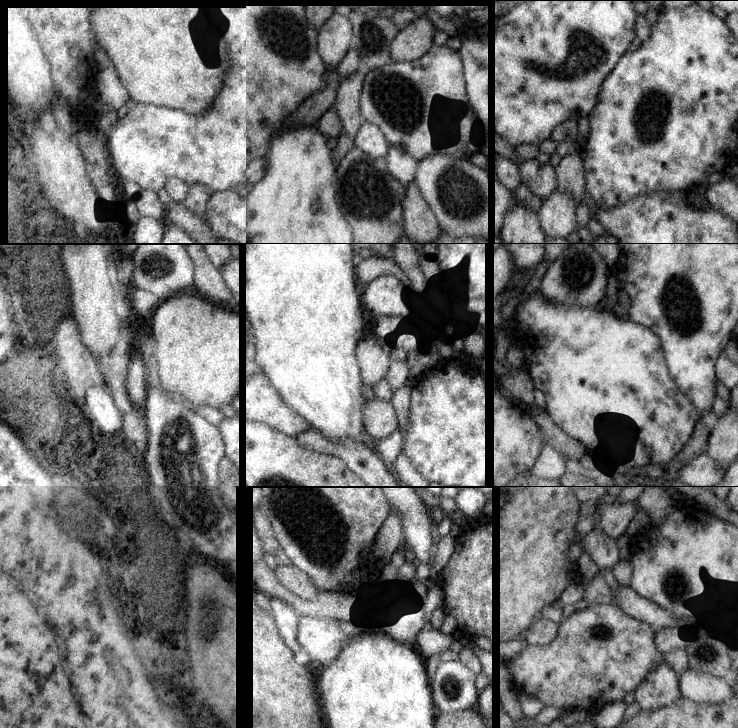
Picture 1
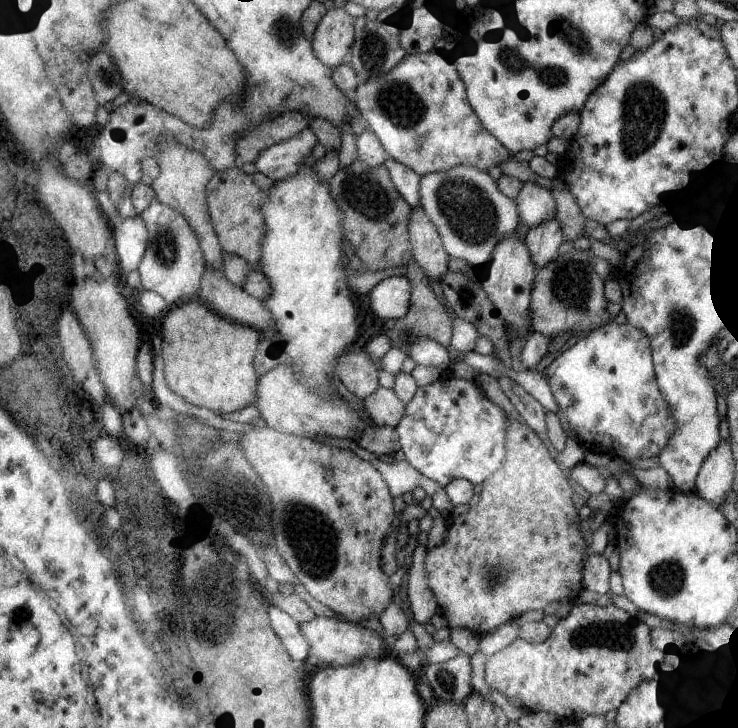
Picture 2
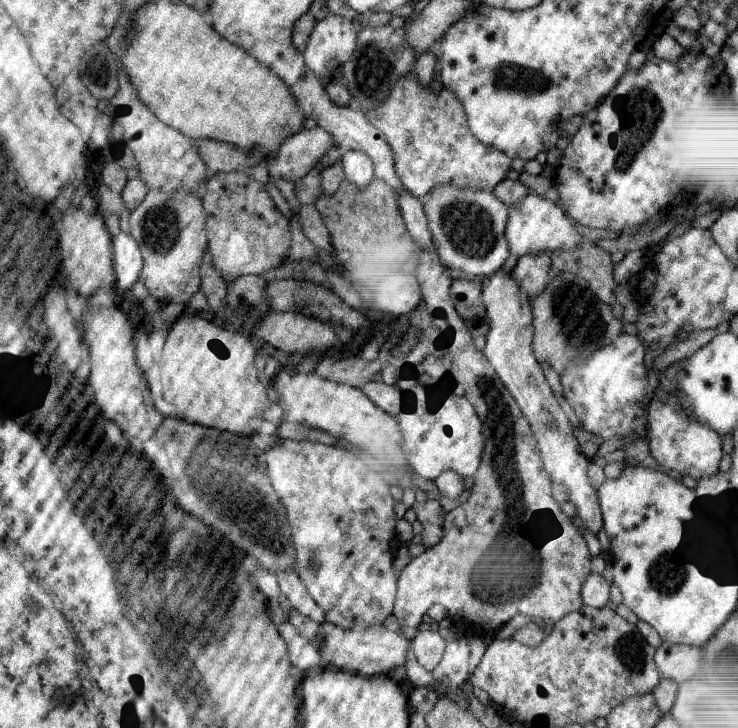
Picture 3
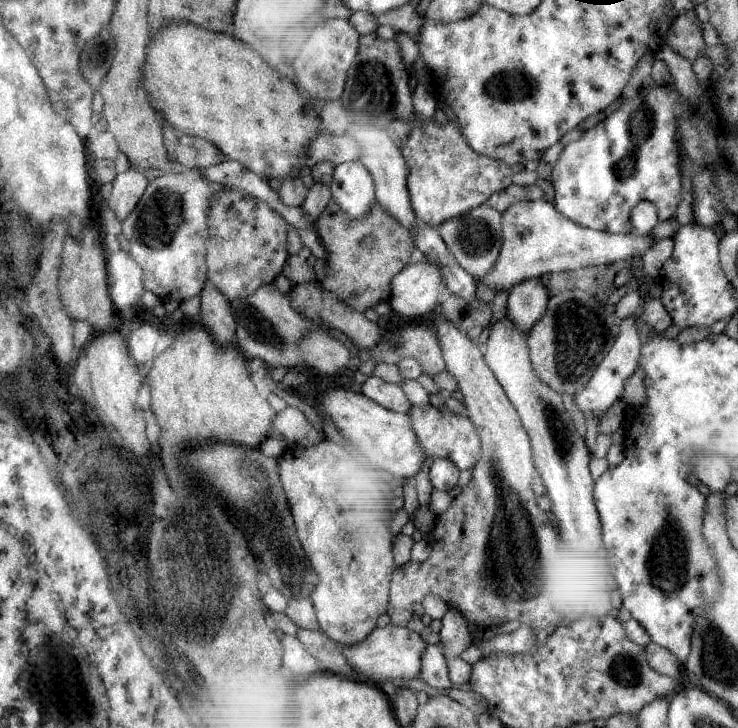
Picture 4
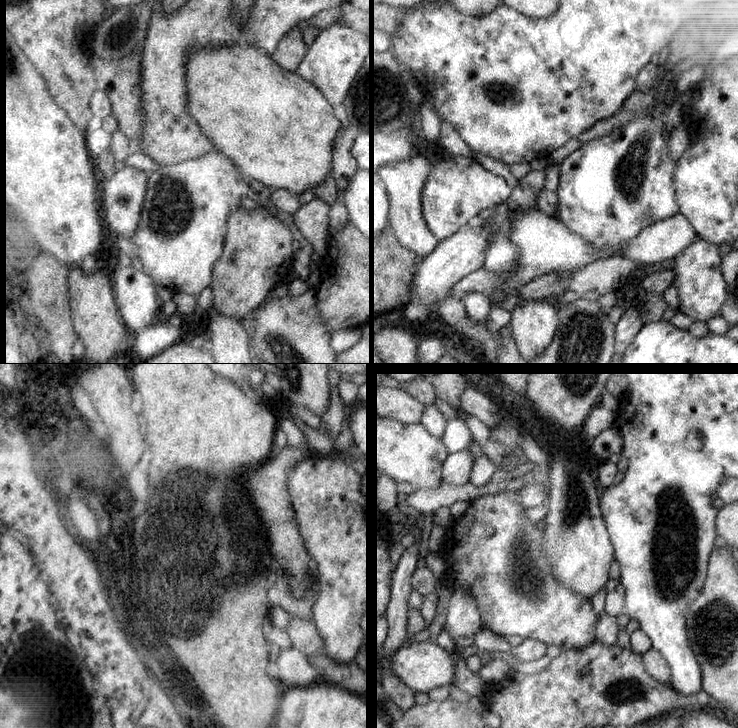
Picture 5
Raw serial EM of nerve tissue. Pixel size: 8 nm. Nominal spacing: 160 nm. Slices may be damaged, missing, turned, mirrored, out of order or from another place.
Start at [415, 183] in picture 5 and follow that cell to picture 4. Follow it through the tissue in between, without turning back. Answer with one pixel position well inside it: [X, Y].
[379, 152]

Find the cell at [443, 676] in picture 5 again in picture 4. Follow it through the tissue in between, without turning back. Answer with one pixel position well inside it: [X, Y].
[391, 652]

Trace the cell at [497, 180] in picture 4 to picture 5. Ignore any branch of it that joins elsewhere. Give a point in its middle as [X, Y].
[459, 187]

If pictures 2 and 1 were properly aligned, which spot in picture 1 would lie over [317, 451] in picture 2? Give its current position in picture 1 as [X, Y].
[309, 452]

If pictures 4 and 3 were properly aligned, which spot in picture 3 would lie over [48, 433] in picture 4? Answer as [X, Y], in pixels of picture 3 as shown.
[48, 433]

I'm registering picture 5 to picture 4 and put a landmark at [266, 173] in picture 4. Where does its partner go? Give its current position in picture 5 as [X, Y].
[272, 172]

